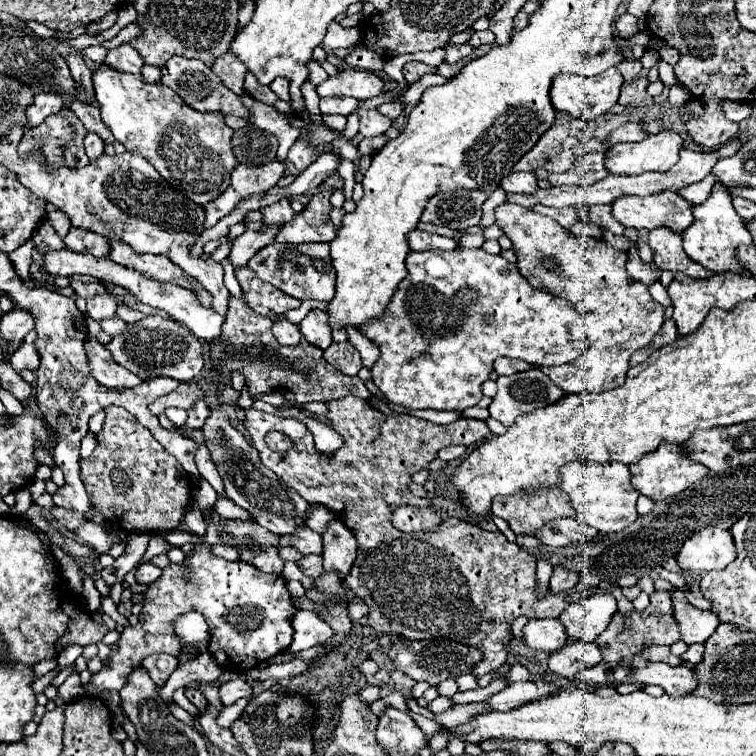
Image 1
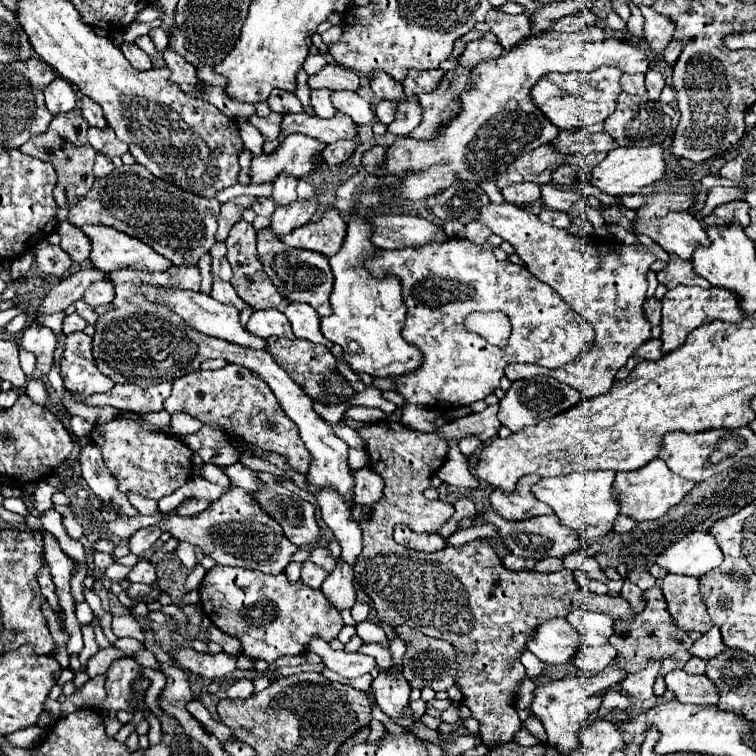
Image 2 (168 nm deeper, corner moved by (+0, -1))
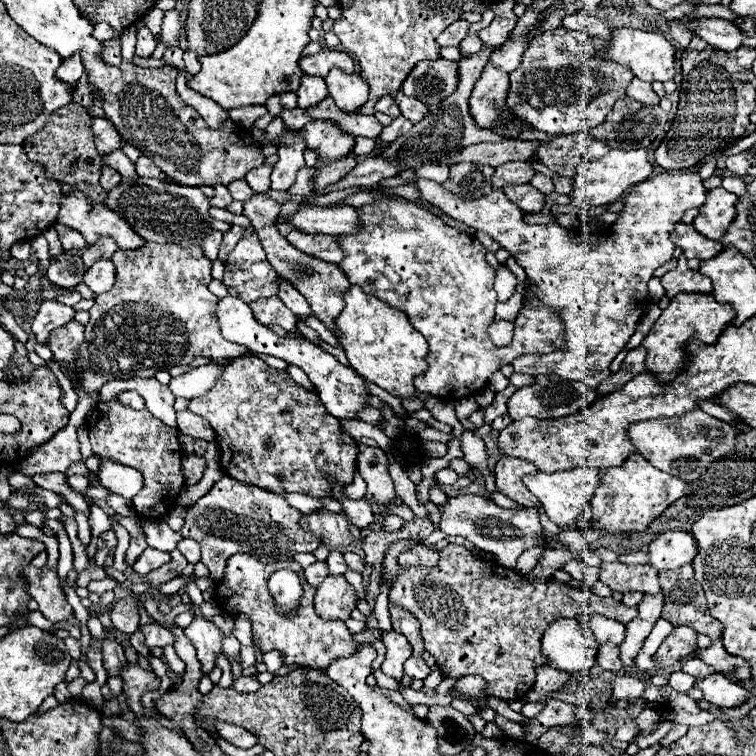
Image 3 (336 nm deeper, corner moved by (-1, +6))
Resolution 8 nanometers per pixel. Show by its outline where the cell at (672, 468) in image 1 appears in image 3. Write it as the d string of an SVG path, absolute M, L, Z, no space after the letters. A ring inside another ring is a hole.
M632 454L628 462L624 462L620 468L606 470L600 488L596 490L592 502L590 502L590 522L580 522L580 530L588 528L606 528L608 532L640 532L646 530L646 526L660 516L672 502L676 502L680 496L684 496L686 482L678 476L672 476L668 472L662 472L654 468L642 454Z

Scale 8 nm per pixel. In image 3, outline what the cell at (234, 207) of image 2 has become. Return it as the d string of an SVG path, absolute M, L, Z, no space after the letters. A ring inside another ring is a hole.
M216 186L216 196L212 198L212 204L216 208L228 208L230 202L232 202L232 196L230 196L228 188L226 186Z

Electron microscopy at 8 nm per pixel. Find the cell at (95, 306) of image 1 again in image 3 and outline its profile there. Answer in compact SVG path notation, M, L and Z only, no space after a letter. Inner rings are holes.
M100 260L92 268L86 270L84 284L90 290L94 290L96 294L102 294L102 292L108 292L114 286L114 274L116 274L116 270L112 268L112 262Z

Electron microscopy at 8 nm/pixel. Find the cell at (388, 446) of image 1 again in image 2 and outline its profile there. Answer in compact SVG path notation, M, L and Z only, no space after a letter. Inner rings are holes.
M489 405L481 413L455 419L443 425L439 433L421 433L391 421L371 423L359 431L367 443L371 469L385 481L385 497L373 507L369 519L359 525L363 533L363 551L355 565L355 577L373 599L377 617L385 625L409 625L411 629L443 639L455 647L459 661L455 683L463 691L463 705L467 705L481 723L479 733L487 747L511 741L523 725L515 713L517 693L525 679L525 667L519 657L527 649L527 641L533 637L539 623L567 617L571 609L599 611L613 621L631 621L633 617L623 597L583 591L575 583L573 571L537 573L505 569L485 539L461 547L445 547L437 553L411 551L393 541L391 531L399 523L415 533L435 533L443 521L451 519L453 505L431 501L423 491L431 487L431 477L445 463L449 439L477 435L481 441L489 441L497 435L501 427L497 409L497 405ZM471 573L475 573L475 585Z

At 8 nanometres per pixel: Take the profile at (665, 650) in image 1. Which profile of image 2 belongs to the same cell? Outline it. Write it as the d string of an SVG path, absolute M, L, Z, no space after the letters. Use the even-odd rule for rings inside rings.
M651 661L647 665L647 669L635 673L635 675L627 675L627 679L623 679L619 683L623 693L627 693L629 697L635 697L639 701L649 703L653 699L653 683L657 679L659 669L661 669L661 661Z

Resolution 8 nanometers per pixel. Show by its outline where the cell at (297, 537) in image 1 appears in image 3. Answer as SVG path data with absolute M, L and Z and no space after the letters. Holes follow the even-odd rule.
M332 550L332 552L328 554L326 562L328 562L328 566L330 566L330 574L344 574L346 568L348 568L346 562L344 562L344 558L342 558L342 552L338 552L338 550Z

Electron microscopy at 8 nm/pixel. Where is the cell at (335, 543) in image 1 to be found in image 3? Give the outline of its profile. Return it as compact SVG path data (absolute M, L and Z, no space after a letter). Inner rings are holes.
M328 576L320 586L314 596L314 606L316 612L322 618L338 618L346 620L350 618L350 612L356 608L356 590L352 584L348 584L346 576Z

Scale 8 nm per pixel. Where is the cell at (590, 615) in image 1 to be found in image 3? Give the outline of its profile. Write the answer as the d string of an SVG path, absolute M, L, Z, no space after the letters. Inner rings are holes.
M584 614L584 616L578 616L578 620L592 630L598 644L604 644L604 642L622 644L622 640L624 640L626 626L612 618L606 618L602 614Z

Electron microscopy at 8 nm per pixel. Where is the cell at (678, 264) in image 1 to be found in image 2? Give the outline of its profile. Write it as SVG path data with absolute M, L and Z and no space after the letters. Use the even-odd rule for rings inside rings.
M671 255L669 267L663 269L661 273L657 273L657 279L667 289L673 289L677 285L697 285L697 287L703 287L703 289L711 287L709 281L705 281L703 277L693 273L691 261L683 261L681 257L675 257L675 255Z

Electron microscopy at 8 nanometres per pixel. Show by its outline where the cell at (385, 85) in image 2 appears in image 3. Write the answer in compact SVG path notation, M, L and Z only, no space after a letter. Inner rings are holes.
M398 90L398 92L392 92L390 94L392 98L394 98L394 102L398 104L398 108L400 108L400 112L402 112L402 116L406 116L410 122L420 122L420 118L428 112L426 110L426 106L422 104L422 102L418 102L416 98L410 98L410 96L406 96L402 90Z

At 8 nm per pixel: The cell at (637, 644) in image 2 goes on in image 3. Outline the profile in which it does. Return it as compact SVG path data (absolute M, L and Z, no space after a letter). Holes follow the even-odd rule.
M676 626L670 636L664 638L658 652L652 656L656 668L672 668L676 662L692 656L696 650L696 632L688 626Z

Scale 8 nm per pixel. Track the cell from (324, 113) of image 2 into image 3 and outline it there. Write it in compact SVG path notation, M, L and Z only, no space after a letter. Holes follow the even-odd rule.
M302 76L300 88L296 94L298 94L298 106L306 110L308 106L316 106L328 96L326 82L318 76Z

